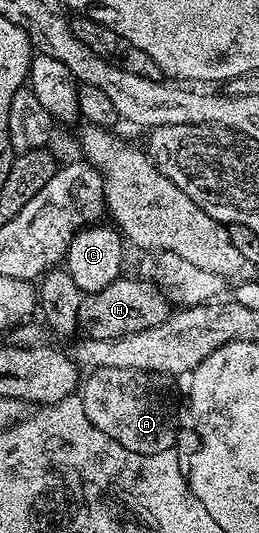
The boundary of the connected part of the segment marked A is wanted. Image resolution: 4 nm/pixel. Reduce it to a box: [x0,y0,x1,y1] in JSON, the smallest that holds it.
[79,367,173,455]

